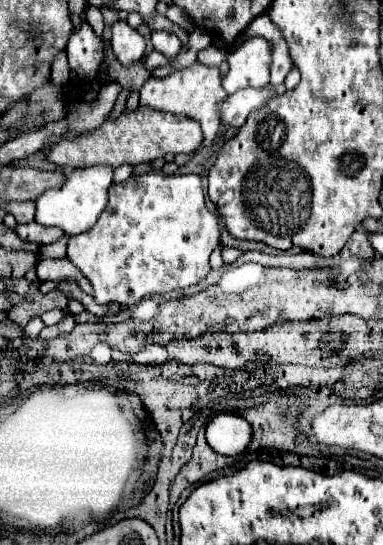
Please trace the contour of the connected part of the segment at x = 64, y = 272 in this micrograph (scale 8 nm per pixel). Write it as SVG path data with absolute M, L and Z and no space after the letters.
M63 258L63 260L41 260L39 266L37 266L37 278L41 282L45 280L61 280L61 278L71 278L75 276L75 266Z

